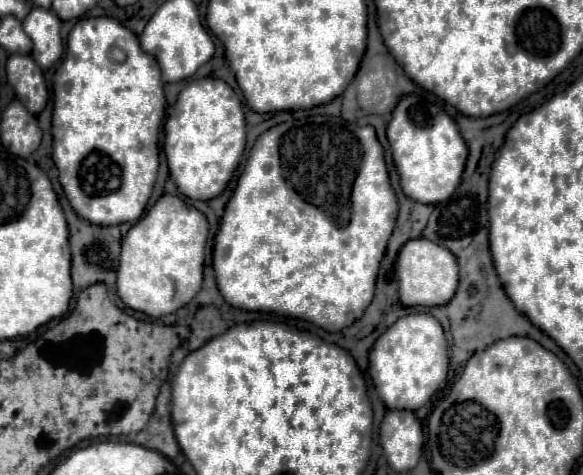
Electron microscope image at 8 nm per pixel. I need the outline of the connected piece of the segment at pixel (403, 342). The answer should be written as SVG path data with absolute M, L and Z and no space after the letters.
M427 313L405 315L397 319L373 345L371 349L371 379L379 393L379 399L387 409L419 409L425 405L439 385L447 379L449 357L443 327Z

